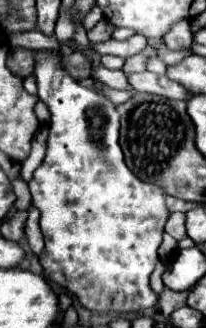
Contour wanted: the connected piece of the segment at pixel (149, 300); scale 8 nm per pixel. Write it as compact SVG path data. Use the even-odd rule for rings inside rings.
M40 50L36 54L36 64L34 64L34 76L36 76L36 84L38 84L38 96L40 100L50 108L52 112L52 124L50 124L50 136L48 136L48 152L44 162L34 170L34 176L30 180L30 194L32 194L32 204L40 210L40 226L42 226L42 234L46 240L46 248L44 254L40 256L40 262L46 270L46 276L60 284L64 290L68 290L70 294L76 296L76 300L94 310L94 312L138 312L144 308L154 308L158 302L158 296L152 292L148 280L150 274L154 272L154 266L158 262L158 246L162 242L162 234L164 234L164 224L168 220L168 210L164 206L164 192L162 188L154 186L154 184L144 184L142 180L138 180L128 166L124 164L124 156L122 156L122 148L118 144L118 136L120 136L120 116L116 112L116 106L102 94L96 94L94 90L88 90L84 86L80 86L60 64L60 58L56 54L46 54L46 50Z

